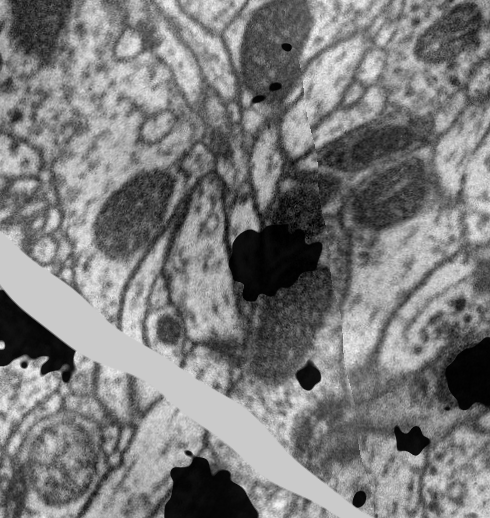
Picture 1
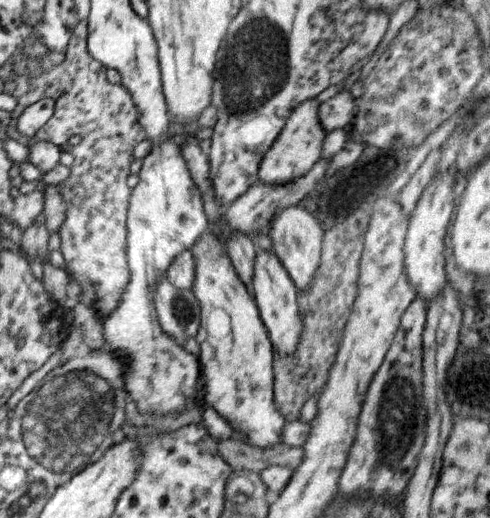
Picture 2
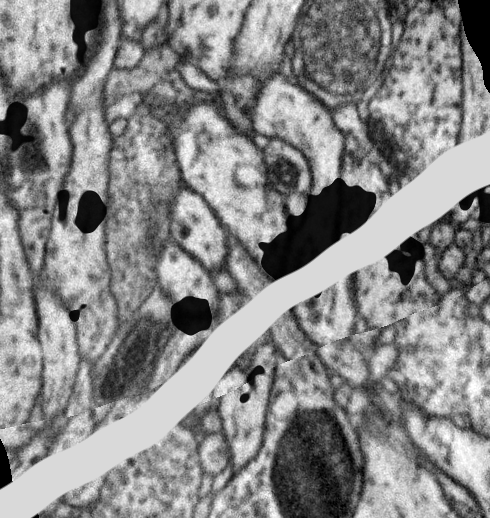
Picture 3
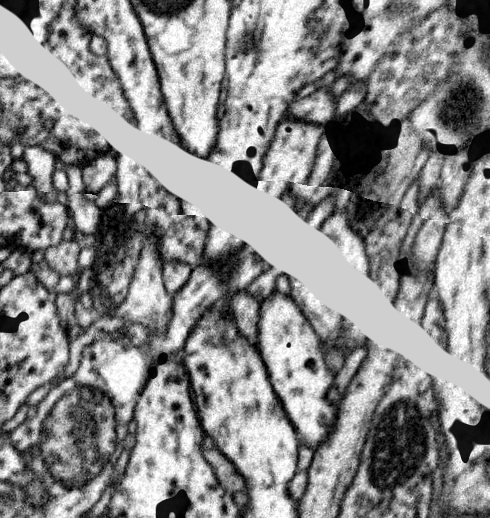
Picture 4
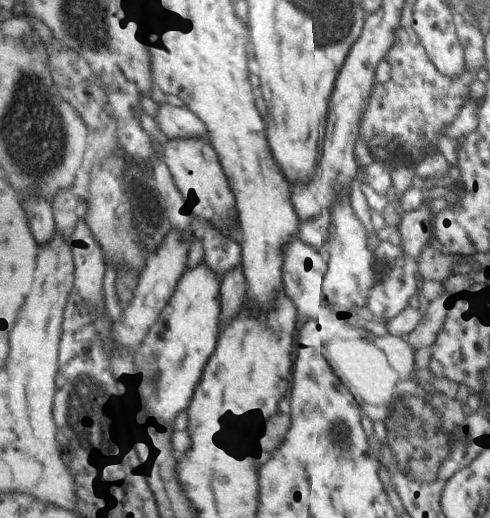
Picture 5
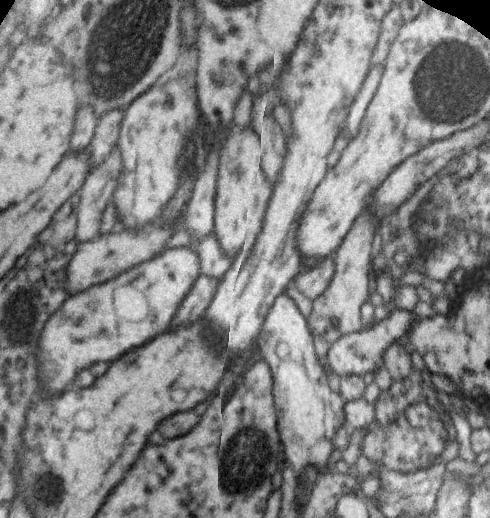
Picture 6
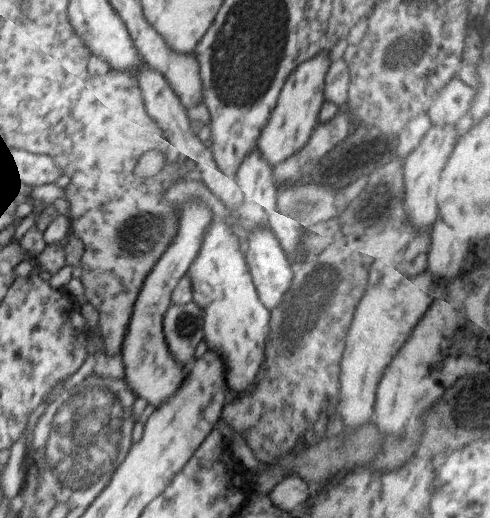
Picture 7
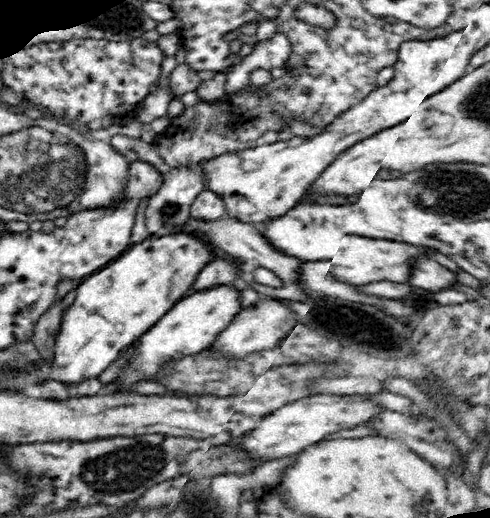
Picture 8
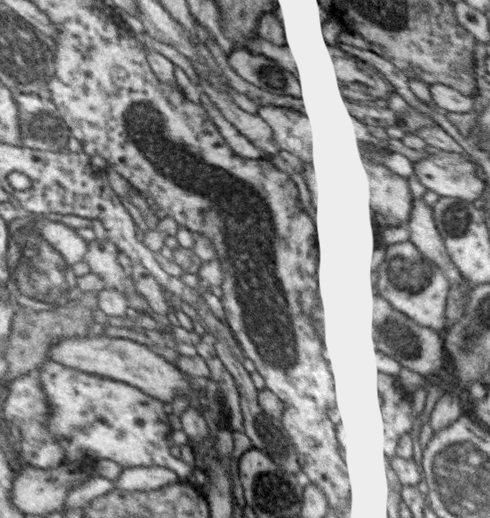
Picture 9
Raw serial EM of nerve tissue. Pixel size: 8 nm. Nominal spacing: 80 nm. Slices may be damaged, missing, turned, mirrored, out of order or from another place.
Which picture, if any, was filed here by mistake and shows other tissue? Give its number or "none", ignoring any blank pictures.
9

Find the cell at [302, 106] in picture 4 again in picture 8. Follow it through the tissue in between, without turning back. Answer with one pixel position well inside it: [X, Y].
[430, 275]

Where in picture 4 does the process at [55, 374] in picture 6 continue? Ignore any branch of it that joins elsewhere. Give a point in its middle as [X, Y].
[293, 355]

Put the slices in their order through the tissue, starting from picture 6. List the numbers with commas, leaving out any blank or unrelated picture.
6, 5, 4, 8, 2, 3, 7, 1

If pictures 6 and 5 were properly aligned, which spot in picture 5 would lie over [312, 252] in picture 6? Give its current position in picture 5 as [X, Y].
[301, 193]

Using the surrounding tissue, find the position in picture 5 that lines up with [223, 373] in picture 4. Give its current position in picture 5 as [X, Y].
[260, 334]

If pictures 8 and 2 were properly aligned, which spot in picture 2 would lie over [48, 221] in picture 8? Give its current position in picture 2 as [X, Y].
[122, 418]

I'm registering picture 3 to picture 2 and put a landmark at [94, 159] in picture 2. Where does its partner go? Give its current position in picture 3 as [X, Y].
[440, 322]

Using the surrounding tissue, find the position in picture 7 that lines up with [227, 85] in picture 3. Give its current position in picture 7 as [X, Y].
[206, 418]

